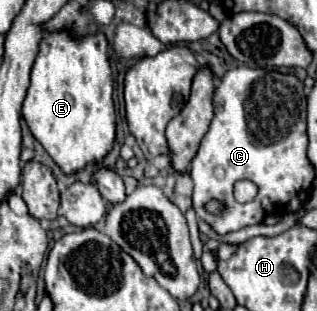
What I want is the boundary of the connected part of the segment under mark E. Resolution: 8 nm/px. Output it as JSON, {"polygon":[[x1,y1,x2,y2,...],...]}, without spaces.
{"polygon":[[48,33,40,41,22,117,64,175,102,163,112,151,116,113,112,103,112,69,104,33,74,41,70,33]]}

